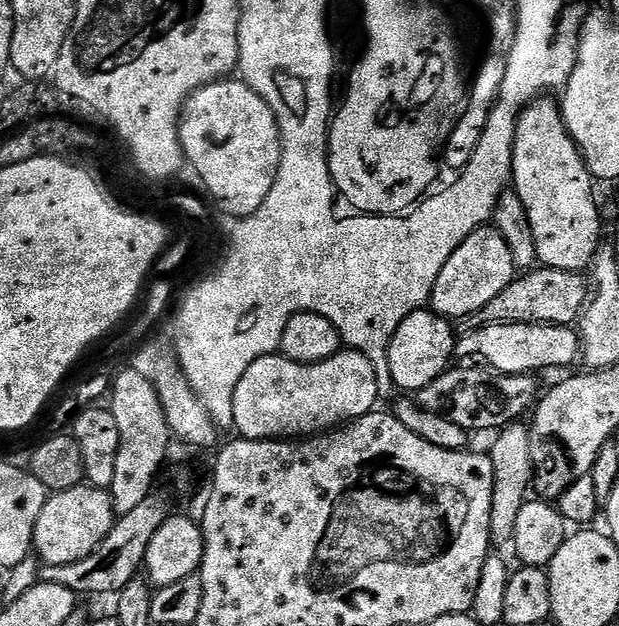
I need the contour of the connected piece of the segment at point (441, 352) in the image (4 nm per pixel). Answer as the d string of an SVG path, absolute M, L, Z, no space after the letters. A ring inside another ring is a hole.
M431 309L410 313L410 317L406 317L402 325L398 325L398 333L394 333L388 346L388 364L393 384L399 390L400 387L404 390L401 392L420 391L426 385L430 385L430 381L438 378L443 371L449 370L454 359L457 340L457 336L452 335L452 327L453 324L449 320Z

